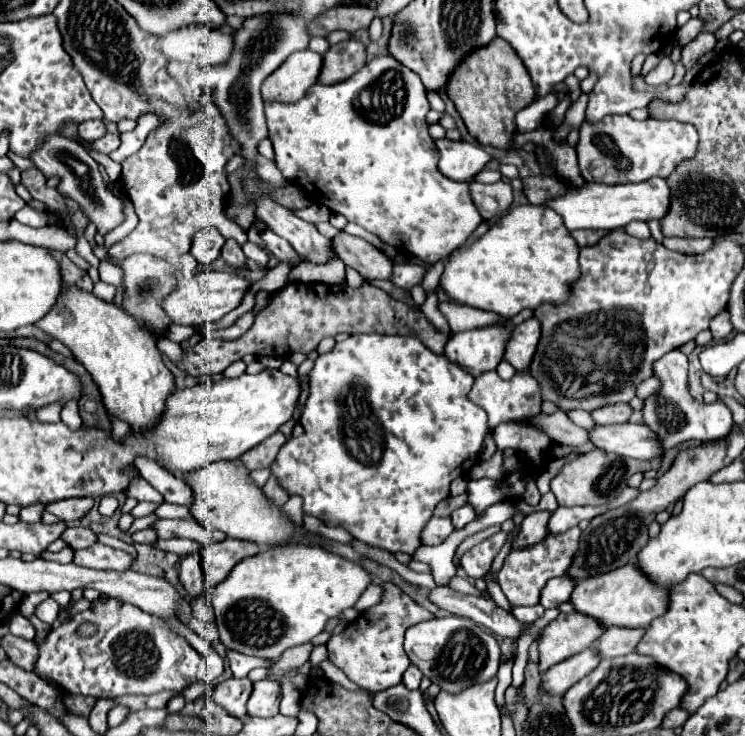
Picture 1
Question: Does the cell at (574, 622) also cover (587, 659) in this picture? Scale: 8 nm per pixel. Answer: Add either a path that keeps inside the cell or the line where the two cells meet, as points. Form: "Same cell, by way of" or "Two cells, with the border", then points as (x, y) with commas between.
Two cells, with the border (543, 673), (551, 665), (558, 664), (559, 661), (566, 660), (567, 657), (575, 656), (578, 652), (586, 650), (586, 648), (595, 647)

